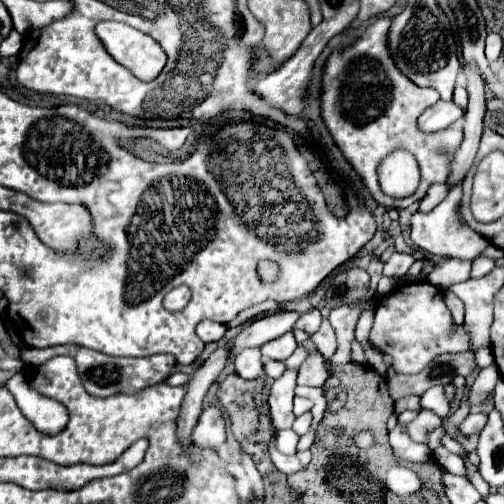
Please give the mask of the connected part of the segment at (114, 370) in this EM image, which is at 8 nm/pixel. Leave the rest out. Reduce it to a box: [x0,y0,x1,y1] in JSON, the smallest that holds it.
[19,346,177,398]

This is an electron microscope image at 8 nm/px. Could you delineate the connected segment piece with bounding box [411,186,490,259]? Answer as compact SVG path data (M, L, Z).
M453 186L447 194L447 198L435 206L427 214L413 214L411 220L411 240L425 252L441 257L459 259L475 259L490 245L490 242L475 230L471 230L467 224L459 220L459 200L461 200L461 186Z

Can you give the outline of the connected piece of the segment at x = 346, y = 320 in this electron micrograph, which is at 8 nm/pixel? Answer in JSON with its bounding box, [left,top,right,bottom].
[329,306,359,364]

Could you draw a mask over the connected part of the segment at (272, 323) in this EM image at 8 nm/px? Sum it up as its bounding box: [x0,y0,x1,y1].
[227,312,299,362]

